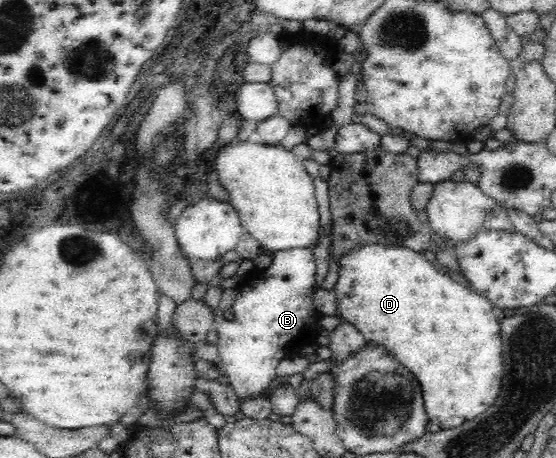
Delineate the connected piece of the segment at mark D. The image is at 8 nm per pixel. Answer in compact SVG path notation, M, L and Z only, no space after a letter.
M360 244L360 248L346 252L338 260L339 277L333 289L337 296L337 312L346 321L352 323L356 330L362 333L366 343L384 344L384 349L388 349L392 355L396 355L396 359L405 368L408 368L409 372L412 372L412 375L422 386L426 414L430 417L432 423L439 425L441 429L455 428L490 409L500 395L503 376L503 344L500 334L501 316L488 299L468 286L463 286L461 283L450 279L450 275L447 272L442 272L434 262L428 261L423 254L424 251L415 252L409 248L392 248L383 244Z

